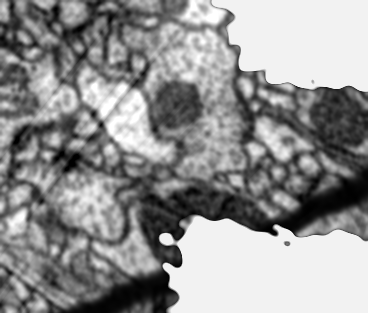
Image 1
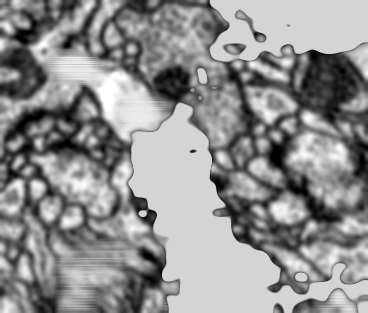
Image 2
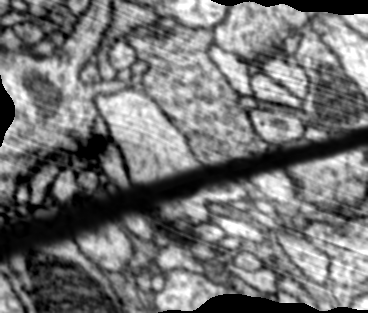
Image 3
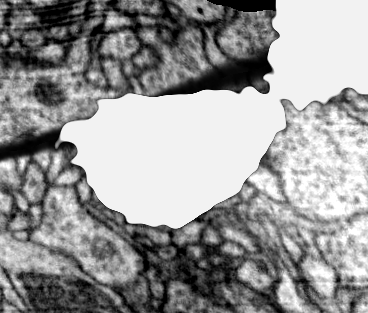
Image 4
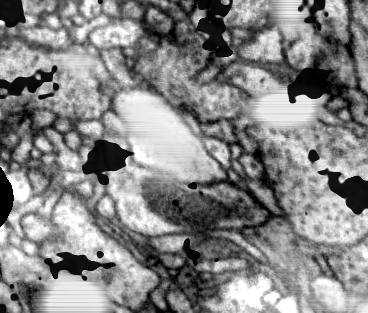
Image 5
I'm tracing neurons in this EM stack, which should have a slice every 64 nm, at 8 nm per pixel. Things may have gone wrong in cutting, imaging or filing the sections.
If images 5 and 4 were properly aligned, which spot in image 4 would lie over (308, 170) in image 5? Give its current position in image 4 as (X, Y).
(300, 147)

